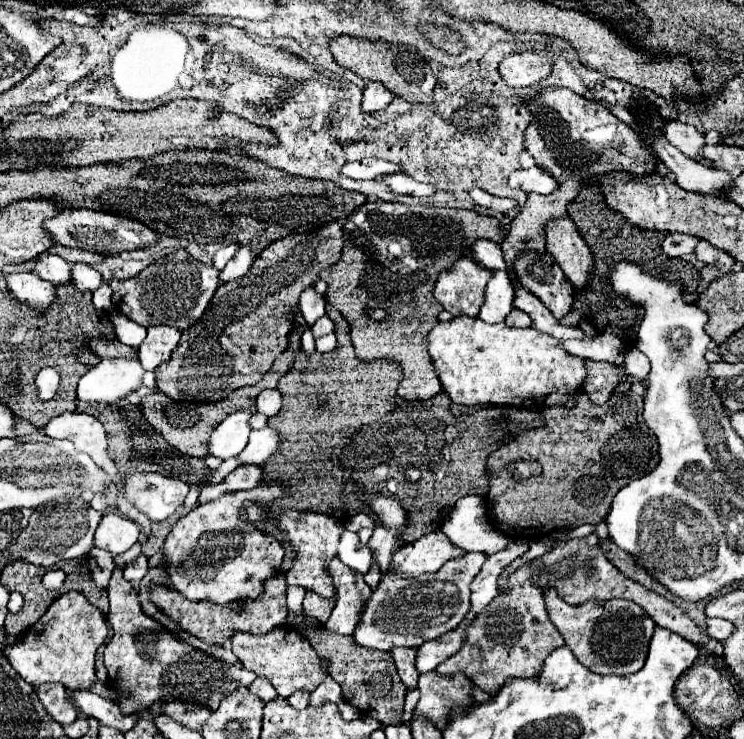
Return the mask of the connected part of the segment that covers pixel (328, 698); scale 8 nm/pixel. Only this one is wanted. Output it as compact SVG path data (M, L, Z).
M326 678L312 694L310 698L310 704L314 706L320 706L324 702L334 702L334 704L340 704L342 702L342 694L340 694L340 686L332 680L332 678Z

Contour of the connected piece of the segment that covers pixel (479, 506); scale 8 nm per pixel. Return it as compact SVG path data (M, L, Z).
M468 494L454 504L448 516L448 524L444 524L442 530L452 544L466 552L500 552L500 548L508 544L508 538L504 538L502 532L498 532L496 528L492 528L486 510L488 508L482 496Z

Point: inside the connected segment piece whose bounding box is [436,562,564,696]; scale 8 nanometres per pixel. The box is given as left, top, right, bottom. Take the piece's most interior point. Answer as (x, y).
(510, 640)

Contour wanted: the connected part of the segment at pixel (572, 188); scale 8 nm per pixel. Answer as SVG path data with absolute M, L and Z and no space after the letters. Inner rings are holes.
M556 86L540 90L536 96L522 96L520 100L522 100L522 106L526 106L528 112L534 116L534 122L524 130L526 150L536 160L536 166L544 168L558 182L558 188L556 188L556 192L552 192L548 196L528 194L528 200L522 206L520 214L512 220L510 232L502 242L504 260L506 260L508 268L510 268L510 272L512 272L512 262L520 252L524 252L524 250L544 252L546 250L544 224L548 224L548 220L556 220L560 216L568 216L568 206L578 196L578 192L582 188L594 184L596 178L604 178L610 172L626 172L630 176L642 176L646 172L652 172L654 164L656 164L656 160L650 156L650 152L642 146L638 134L628 124L620 122L602 102L586 100L584 96L580 96L580 94L576 94L576 92L568 90L568 88L556 88Z

